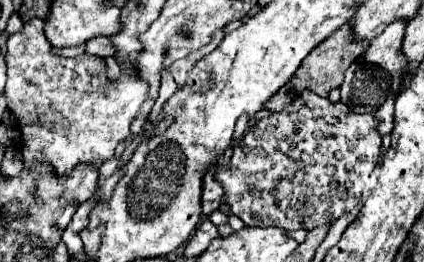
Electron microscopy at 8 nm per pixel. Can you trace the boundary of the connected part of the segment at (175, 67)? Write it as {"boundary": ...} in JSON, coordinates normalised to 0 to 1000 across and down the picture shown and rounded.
{"boundary":[[[528,111],[507,118],[500,156],[462,195],[450,195],[439,218],[413,233],[399,263],[401,282],[417,321],[417,336],[432,332],[443,302],[446,275],[465,233],[500,198],[528,145]]]}

